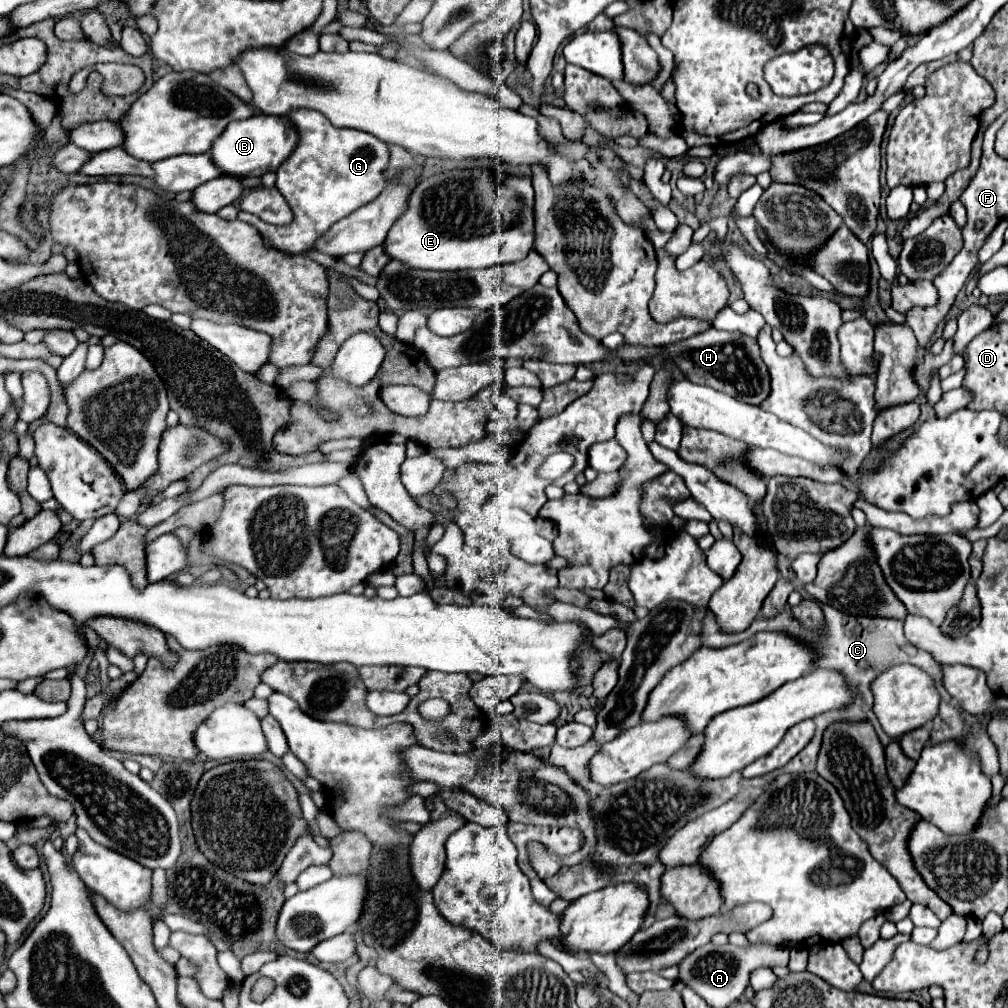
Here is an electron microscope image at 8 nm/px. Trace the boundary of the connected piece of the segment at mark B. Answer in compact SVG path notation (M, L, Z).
M260 114L228 124L226 132L222 132L222 136L214 140L210 156L212 162L222 170L222 174L234 178L248 178L278 170L278 166L284 162L284 158L288 158L288 152L292 152L294 146L296 146L296 130L284 120L284 116Z

